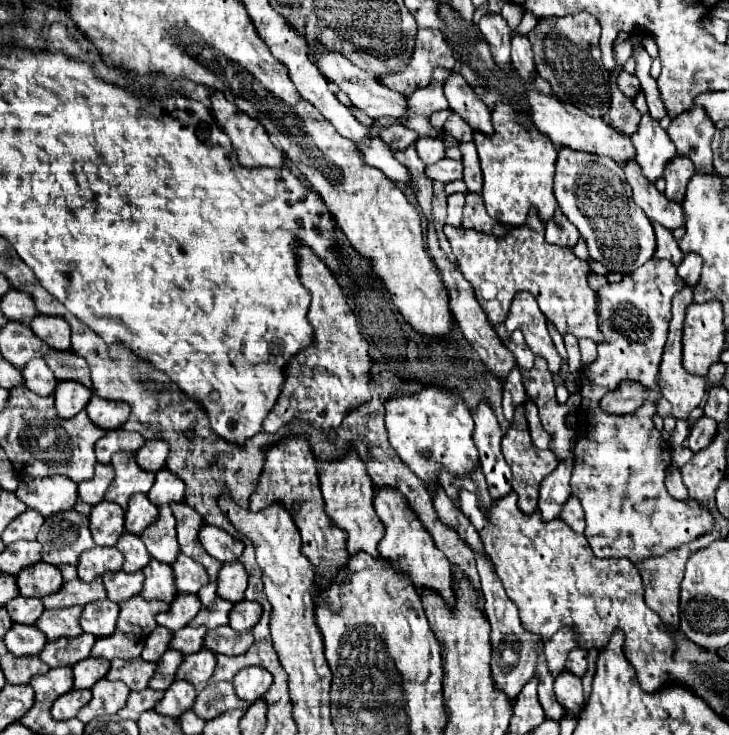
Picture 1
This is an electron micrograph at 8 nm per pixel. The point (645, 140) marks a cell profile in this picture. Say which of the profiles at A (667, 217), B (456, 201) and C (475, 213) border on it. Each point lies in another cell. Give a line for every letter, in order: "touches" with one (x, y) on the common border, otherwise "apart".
A: touches (642, 173)
B: apart
C: apart

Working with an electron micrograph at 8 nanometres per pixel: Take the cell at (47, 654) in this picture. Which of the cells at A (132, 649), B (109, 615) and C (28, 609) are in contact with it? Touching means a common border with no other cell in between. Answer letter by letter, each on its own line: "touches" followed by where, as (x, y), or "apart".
A: touches (93, 647)
B: touches (90, 633)
C: apart

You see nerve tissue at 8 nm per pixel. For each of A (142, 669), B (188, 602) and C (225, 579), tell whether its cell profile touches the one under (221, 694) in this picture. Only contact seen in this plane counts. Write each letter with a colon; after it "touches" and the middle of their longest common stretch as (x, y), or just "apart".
A: apart
B: apart
C: apart

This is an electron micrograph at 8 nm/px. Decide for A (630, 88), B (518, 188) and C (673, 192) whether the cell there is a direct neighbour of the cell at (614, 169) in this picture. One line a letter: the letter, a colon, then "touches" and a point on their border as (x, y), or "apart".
A: apart
B: touches (553, 180)
C: apart

